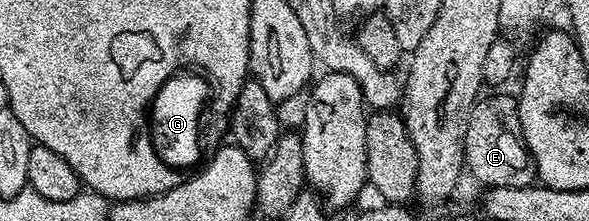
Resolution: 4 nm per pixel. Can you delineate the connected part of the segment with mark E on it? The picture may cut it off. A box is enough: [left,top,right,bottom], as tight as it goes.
[464,95,536,187]

